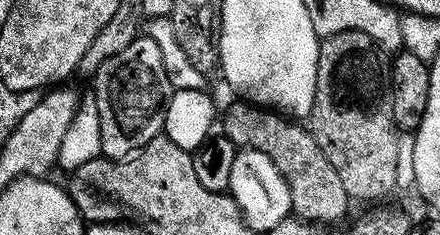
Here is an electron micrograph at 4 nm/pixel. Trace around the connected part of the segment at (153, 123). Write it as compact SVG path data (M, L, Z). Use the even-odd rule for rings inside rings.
M138 35L123 51L111 55L92 74L91 96L99 107L99 127L101 128L101 151L113 161L123 161L133 156L151 139L164 130L167 103L174 91L167 79L167 67L163 67L163 55L155 39L148 35Z

